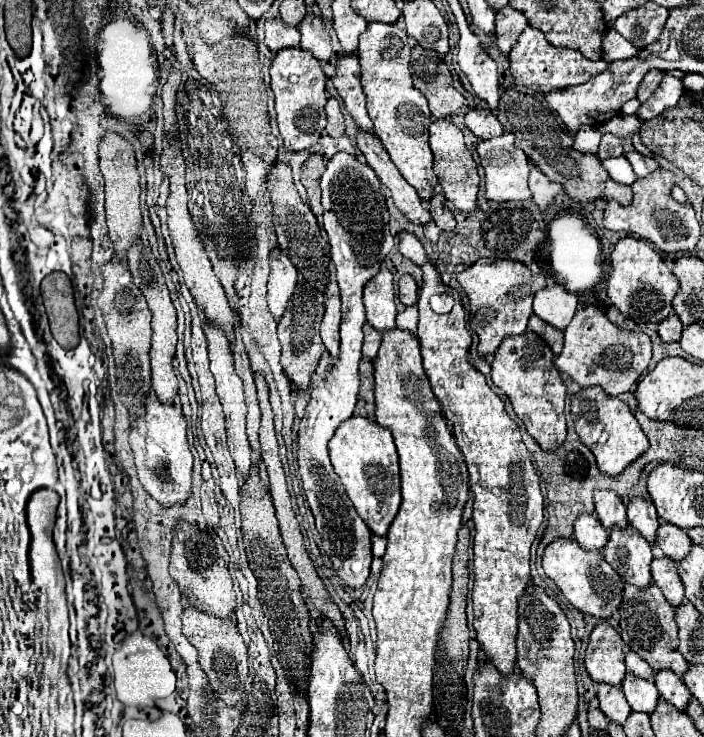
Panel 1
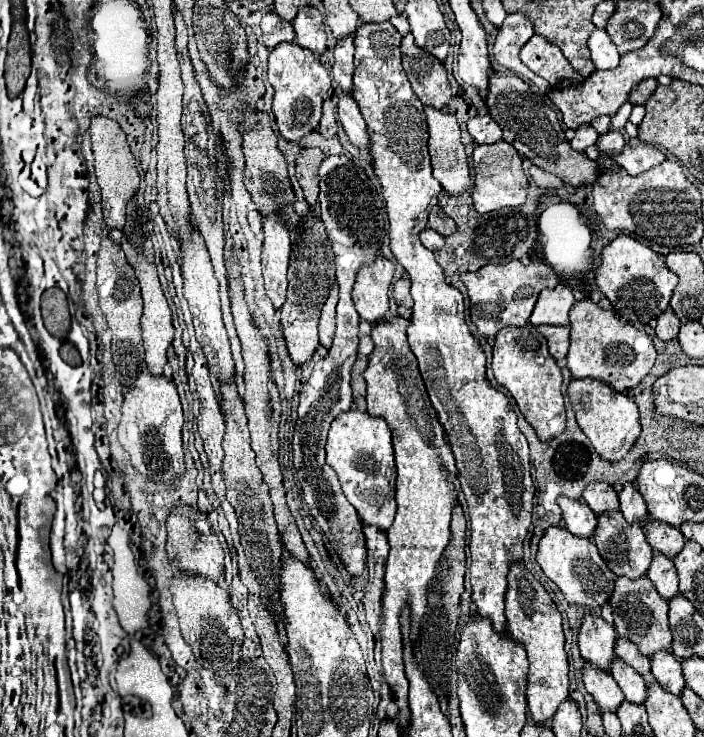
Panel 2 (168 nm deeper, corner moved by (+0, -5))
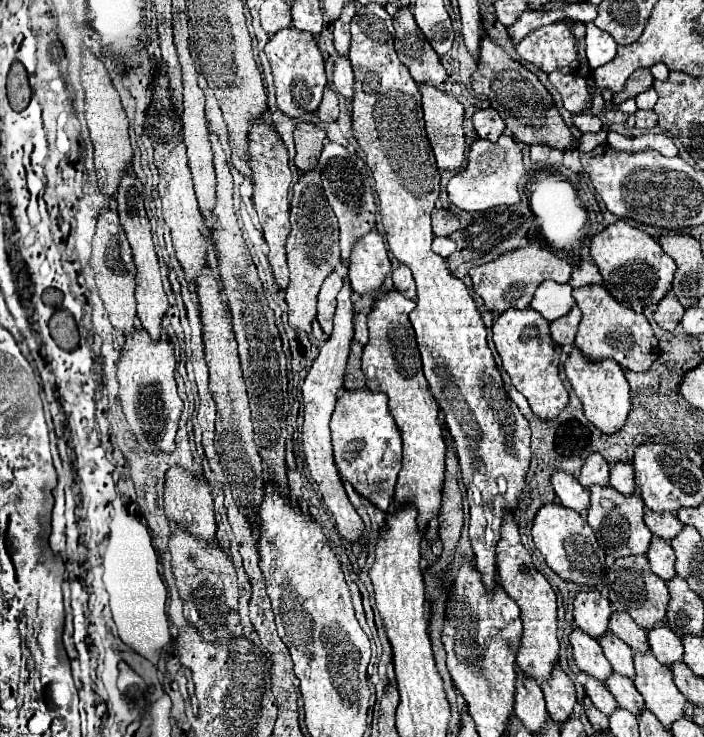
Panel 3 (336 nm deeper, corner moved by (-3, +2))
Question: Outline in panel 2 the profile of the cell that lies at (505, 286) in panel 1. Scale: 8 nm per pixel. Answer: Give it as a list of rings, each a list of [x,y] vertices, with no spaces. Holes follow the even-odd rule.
[[[510,260],[506,264],[486,264],[476,272],[460,274],[460,280],[468,288],[470,296],[470,318],[478,332],[486,338],[494,338],[504,326],[524,326],[532,314],[538,294],[544,288],[556,288],[560,276],[544,262],[530,262],[528,266],[520,260]]]

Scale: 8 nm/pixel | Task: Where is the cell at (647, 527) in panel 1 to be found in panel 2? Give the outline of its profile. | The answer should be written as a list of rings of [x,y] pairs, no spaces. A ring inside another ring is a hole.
[[[632,482],[624,484],[624,488],[618,494],[618,500],[620,500],[620,510],[626,522],[642,522],[642,518],[648,514],[646,502]]]

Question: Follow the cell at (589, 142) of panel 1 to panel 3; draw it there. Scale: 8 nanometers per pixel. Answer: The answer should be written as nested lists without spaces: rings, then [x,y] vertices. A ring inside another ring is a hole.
[[[587,113],[573,115],[573,123],[581,133],[597,133],[601,131],[601,125],[603,125],[597,115],[587,115]]]

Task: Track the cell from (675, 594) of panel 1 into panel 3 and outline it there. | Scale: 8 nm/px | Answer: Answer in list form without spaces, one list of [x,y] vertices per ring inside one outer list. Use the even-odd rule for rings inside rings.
[[[653,537],[651,547],[647,551],[647,559],[651,565],[651,571],[661,577],[663,581],[669,581],[675,577],[675,553],[671,545],[659,537]]]

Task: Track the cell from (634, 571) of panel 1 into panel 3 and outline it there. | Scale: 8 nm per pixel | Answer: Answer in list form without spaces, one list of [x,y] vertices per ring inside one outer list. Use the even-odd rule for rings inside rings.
[[[591,487],[591,507],[587,511],[587,521],[593,527],[599,545],[603,551],[613,557],[629,557],[629,555],[647,555],[651,545],[651,531],[643,521],[643,499],[639,493],[635,495],[621,495],[611,487]]]

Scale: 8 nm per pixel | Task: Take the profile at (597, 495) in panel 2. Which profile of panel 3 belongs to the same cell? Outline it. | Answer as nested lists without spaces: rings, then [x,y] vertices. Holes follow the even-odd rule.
[[[599,453],[589,455],[581,473],[579,473],[579,483],[585,489],[591,489],[595,485],[607,487],[609,485],[609,463]]]

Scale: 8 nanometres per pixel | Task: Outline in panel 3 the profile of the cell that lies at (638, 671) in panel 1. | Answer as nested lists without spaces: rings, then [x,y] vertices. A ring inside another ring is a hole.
[[[613,613],[611,619],[609,619],[609,629],[619,639],[623,639],[633,651],[639,651],[639,653],[647,653],[649,651],[647,631],[641,629],[627,613]]]

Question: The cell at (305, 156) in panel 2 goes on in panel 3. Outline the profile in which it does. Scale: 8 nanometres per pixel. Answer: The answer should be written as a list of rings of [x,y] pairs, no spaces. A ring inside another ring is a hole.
[[[299,123],[295,129],[295,167],[299,171],[313,171],[317,167],[317,159],[321,155],[325,143],[325,131],[317,125]]]

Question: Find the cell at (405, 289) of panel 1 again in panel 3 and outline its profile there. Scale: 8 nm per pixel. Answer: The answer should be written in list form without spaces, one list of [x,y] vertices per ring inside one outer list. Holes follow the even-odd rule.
[[[399,265],[395,271],[393,271],[393,283],[395,283],[395,289],[405,295],[407,299],[415,299],[415,281],[411,277],[411,271],[409,267],[405,265]]]

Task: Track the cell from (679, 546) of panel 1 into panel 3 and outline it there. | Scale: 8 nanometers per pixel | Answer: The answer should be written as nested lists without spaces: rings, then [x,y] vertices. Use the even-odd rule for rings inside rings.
[[[655,511],[645,513],[645,525],[651,529],[655,537],[665,539],[667,543],[671,543],[671,539],[685,527],[683,523],[679,523],[675,513],[655,513]]]

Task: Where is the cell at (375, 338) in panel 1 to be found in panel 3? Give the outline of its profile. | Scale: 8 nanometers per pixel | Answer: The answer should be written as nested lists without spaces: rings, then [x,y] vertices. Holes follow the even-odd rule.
[[[357,313],[355,315],[355,319],[353,319],[353,323],[355,323],[355,341],[357,343],[361,343],[361,345],[367,345],[367,341],[369,341],[369,329],[367,329],[367,317],[365,317],[365,313]]]

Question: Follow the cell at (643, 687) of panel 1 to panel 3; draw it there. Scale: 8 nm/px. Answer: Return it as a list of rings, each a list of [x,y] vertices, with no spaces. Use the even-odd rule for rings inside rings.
[[[607,631],[601,639],[599,639],[601,647],[603,647],[603,653],[607,657],[607,661],[611,663],[613,671],[623,675],[623,677],[629,677],[629,679],[635,679],[635,667],[633,667],[633,651],[615,635],[611,635],[611,631]]]

